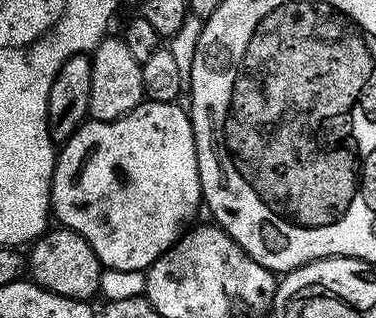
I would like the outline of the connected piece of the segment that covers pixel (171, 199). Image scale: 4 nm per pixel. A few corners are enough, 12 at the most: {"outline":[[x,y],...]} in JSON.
{"outline":[[177,101],[87,120],[50,208],[107,271],[149,270],[195,221]]}

